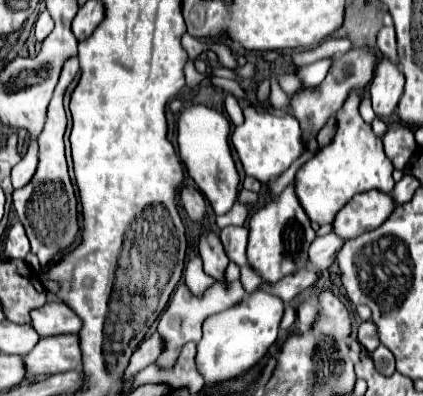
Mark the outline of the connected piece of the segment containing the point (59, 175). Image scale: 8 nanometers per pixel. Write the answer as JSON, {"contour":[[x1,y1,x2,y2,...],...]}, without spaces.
{"contour":[[75,56,67,58,61,68,59,84,57,84,53,100,49,104,47,122,45,122,45,128,39,138,37,172,31,178,31,182,21,188,21,212,17,212,17,214,19,214,21,224,25,226,27,238,31,242,31,252,39,258,41,268,47,268,57,258,57,254,67,252,79,234,77,196,75,196,75,188,73,188,73,182,67,172,65,144,63,144,63,134,65,134,65,126,67,126,67,118,65,118,65,110,63,110,63,92,69,86,69,82,75,78,77,70,79,70,77,58]]}

